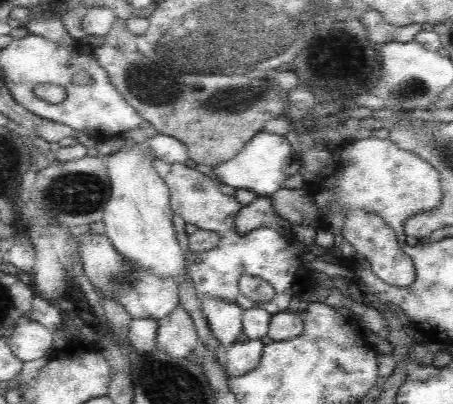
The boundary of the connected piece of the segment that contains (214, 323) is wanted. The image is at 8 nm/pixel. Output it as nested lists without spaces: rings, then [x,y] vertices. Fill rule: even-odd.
[[[214,298],[201,300],[201,304],[206,322],[221,346],[227,348],[236,342],[243,332],[243,311],[240,307]]]

